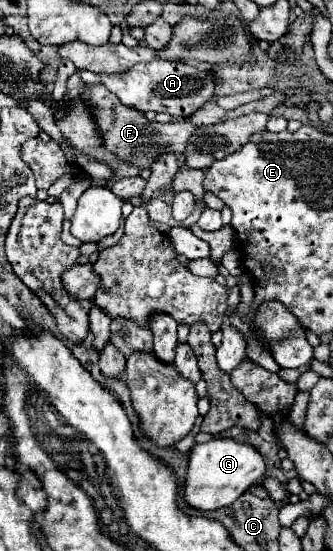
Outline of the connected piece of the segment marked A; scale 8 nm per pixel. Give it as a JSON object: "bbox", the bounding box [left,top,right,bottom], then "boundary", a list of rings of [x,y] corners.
{"bbox":[76,61,220,119],"boundary":[[[150,61],[150,63],[140,63],[128,69],[126,73],[120,75],[108,75],[108,77],[98,77],[86,69],[76,71],[84,83],[104,83],[108,91],[112,91],[124,105],[136,107],[140,111],[166,111],[172,117],[188,119],[192,113],[196,113],[206,101],[214,97],[214,91],[218,89],[220,81],[216,81],[214,71],[200,73],[196,67],[182,63],[182,61]]]}

